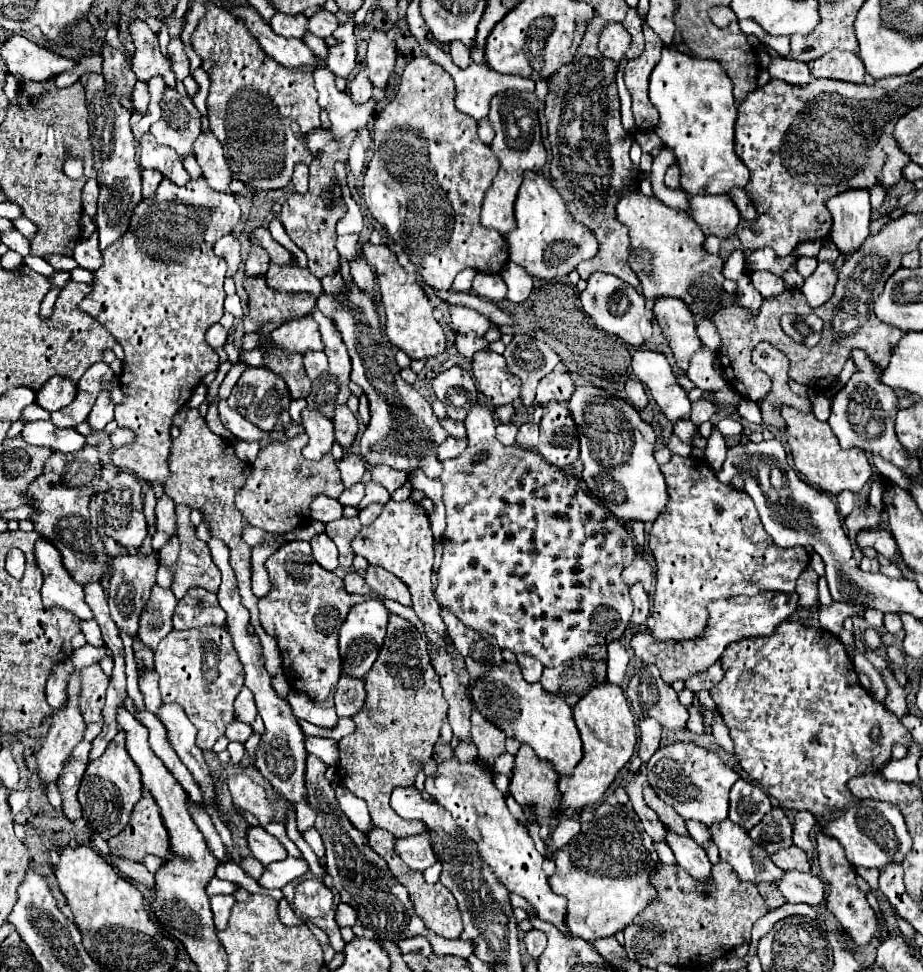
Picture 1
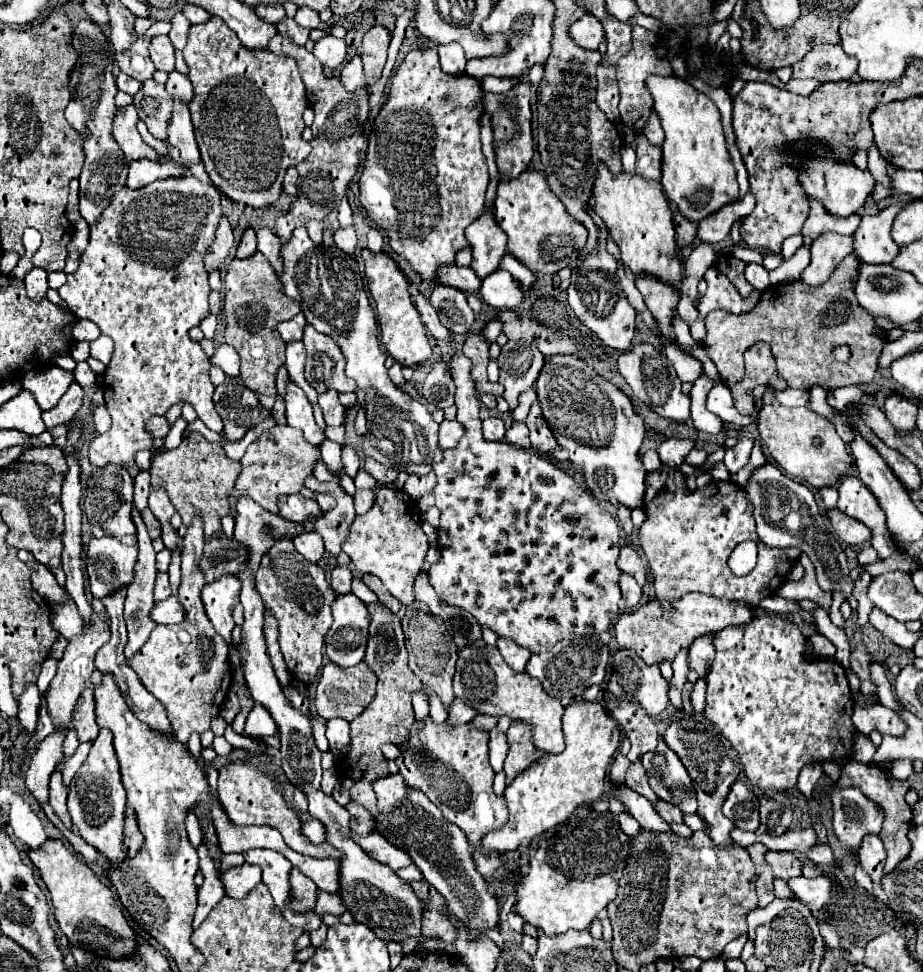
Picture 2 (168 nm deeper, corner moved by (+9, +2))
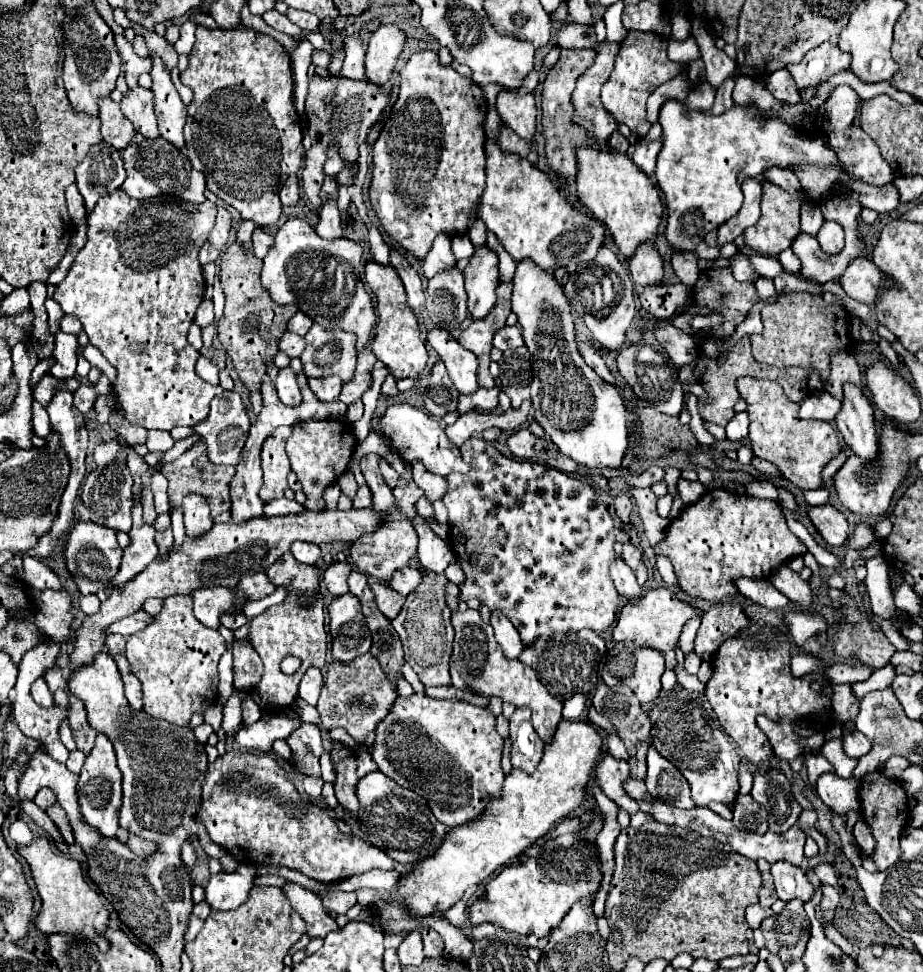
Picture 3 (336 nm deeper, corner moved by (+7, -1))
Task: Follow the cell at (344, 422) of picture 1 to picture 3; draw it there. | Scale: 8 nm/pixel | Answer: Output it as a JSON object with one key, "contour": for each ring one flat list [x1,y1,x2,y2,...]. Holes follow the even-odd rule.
{"contour":[[338,377,308,379,308,387,322,401,338,401,338,395,340,395,340,389,342,389,342,381,338,381]]}

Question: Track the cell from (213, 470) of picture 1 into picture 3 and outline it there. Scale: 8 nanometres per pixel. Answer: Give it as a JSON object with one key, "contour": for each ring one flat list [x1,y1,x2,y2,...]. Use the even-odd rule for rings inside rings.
{"contour":[[198,441,194,447,190,447,184,455,180,455,176,461,172,463,166,463,162,465,160,469,164,473,164,477,168,479,168,497,170,497,170,505,174,507,180,507,182,505,182,499,190,493,200,493,206,497,208,505,210,505,210,511,212,511,212,517,218,517,220,513,226,513,230,511,230,481,236,473,234,467,228,467,228,465,214,465,210,459,208,459,208,451,206,451,206,443,204,441]]}

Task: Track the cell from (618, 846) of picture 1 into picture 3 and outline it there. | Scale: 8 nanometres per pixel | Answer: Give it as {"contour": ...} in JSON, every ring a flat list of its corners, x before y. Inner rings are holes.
{"contour":[[576,833,546,839,526,863,504,867,500,875,486,885,484,901,470,907,470,921,472,925,480,925,482,921,498,923,506,931,520,935,534,933,536,937,548,937,574,903,584,897,596,897,602,885,600,867,600,849,596,843,590,843]]}

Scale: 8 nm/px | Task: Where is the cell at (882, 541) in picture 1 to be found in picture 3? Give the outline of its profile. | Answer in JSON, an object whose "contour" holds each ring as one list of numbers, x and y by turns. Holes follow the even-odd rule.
{"contour":[[822,505,822,507,810,507,808,515,828,545,842,547,848,541,850,525,842,511,834,509,832,505]]}

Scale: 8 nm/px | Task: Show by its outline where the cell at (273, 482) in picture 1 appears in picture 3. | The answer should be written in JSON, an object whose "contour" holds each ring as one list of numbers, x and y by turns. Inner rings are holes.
{"contour":[[278,427,262,445,262,471,264,471,264,485,260,489,260,499,264,503,284,497,288,489,286,477,290,475,290,461,284,451,288,437,292,435,292,427]]}

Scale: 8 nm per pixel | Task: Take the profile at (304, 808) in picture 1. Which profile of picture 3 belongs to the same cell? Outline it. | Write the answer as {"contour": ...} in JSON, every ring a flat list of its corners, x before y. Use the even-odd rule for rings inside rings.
{"contour":[[306,777,302,785,304,785,304,795,306,795,310,801,314,801,314,799,320,797,324,781,314,781,314,777]]}

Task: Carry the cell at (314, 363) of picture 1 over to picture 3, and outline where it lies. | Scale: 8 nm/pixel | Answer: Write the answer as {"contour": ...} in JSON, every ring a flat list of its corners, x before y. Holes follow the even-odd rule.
{"contour":[[284,333,282,335,282,341,280,341,280,351,284,351,288,357,300,357,302,355,302,351,304,351,304,339,302,337,298,337,298,335,294,335,294,333]]}

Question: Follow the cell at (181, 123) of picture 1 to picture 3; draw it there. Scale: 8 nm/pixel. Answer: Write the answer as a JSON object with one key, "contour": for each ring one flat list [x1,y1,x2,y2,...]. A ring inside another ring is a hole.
{"contour":[[144,87,130,89,124,95,120,109,132,121,132,125,138,133,146,135,148,139,160,137,156,115,154,115,154,93,152,93,152,89,144,89]]}

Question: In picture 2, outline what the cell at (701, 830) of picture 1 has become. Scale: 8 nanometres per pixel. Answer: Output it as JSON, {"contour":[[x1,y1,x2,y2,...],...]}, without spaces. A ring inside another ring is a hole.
{"contour":[[658,800,658,802,654,804,654,810,656,810,666,822,682,822,682,812,680,812,676,806,672,806,670,802]]}

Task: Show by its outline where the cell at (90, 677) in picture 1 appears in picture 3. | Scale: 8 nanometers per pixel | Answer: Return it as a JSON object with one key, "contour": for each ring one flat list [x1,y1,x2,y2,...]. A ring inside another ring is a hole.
{"contour":[[74,699,72,705,70,705,70,713,68,713,68,721,70,721,70,729,72,729,72,721,74,721,74,741,76,741,76,747,82,749,84,753,90,753,92,747,94,747,94,739,98,735,96,729,92,729,88,725,88,717,86,717,86,705,80,701,80,699]]}

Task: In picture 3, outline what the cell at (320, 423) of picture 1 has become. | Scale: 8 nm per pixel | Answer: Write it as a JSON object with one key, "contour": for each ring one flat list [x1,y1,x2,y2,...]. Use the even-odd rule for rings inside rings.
{"contour":[[290,367,280,369,280,373,276,377,276,391,278,391,280,401,284,401,286,405,296,407,296,405,302,403,298,381,296,381,296,375,294,375,294,371]]}

